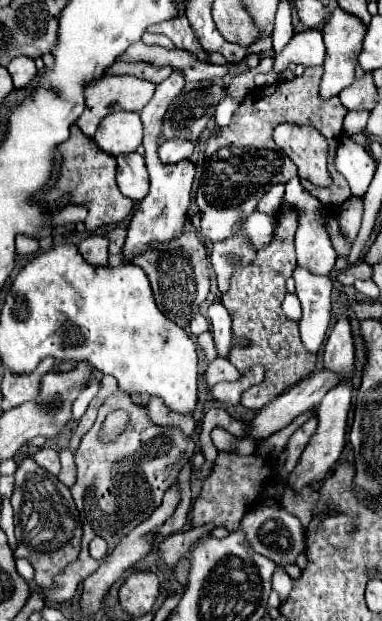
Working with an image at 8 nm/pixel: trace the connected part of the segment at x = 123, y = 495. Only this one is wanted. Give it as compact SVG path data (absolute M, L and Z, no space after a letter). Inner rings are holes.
M115 392L99 408L93 428L83 436L79 450L75 452L77 482L71 486L71 494L79 516L83 518L83 538L81 552L75 562L71 562L63 572L53 578L51 590L41 590L47 602L67 602L73 598L77 586L99 568L99 560L93 560L87 552L89 542L95 536L101 536L109 544L109 552L119 544L129 530L139 526L163 500L165 490L175 482L179 470L195 454L195 442L191 436L179 432L177 426L155 426L149 418L145 404L135 404L127 394ZM113 410L129 412L129 428L111 444L99 442L97 434L105 416Z

